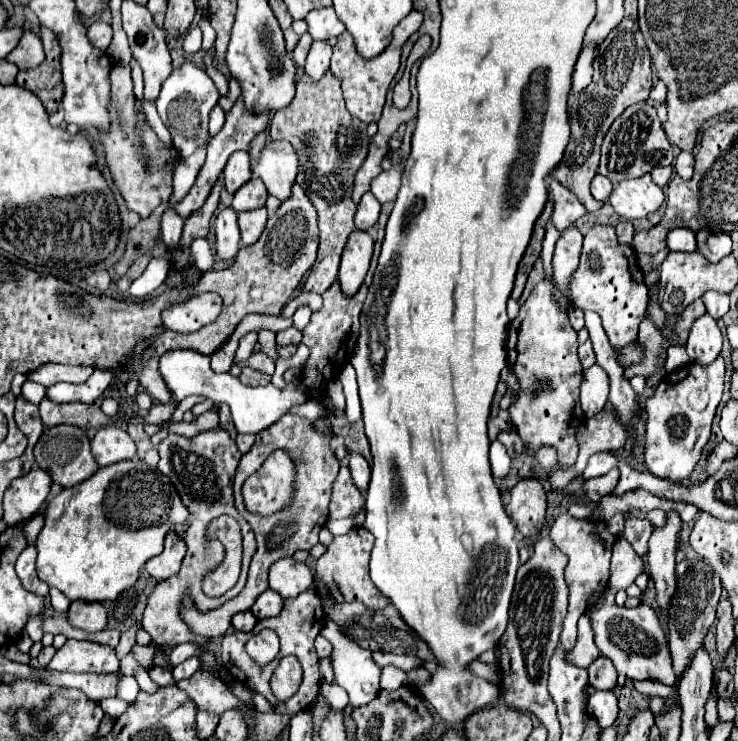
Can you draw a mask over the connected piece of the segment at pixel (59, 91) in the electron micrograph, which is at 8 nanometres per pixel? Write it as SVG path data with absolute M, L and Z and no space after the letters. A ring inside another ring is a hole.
M41 25L41 41L45 45L45 61L31 71L21 71L15 83L19 87L33 91L41 99L47 113L53 115L63 99L63 81L61 81L61 67L59 67L61 47L57 35L43 25Z

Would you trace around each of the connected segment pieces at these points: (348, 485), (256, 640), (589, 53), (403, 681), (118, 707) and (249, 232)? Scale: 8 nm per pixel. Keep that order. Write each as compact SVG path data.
M343 461L341 471L337 475L337 481L333 485L333 497L329 507L329 517L341 519L341 517L357 517L357 513L365 507L365 497L359 493L351 479L349 465Z
M263 629L247 641L245 651L259 667L265 667L279 653L279 637L271 629Z
M587 47L587 51L581 51L581 55L575 63L575 71L573 71L573 83L571 83L571 93L573 95L583 91L591 83L593 57L595 57L595 47Z
M387 665L381 669L380 687L381 689L387 689L387 691L393 691L393 689L399 689L403 685L409 685L409 679L407 679L407 673L395 665Z
M107 697L107 699L101 699L97 701L97 705L103 709L105 715L109 715L111 719L117 719L125 709L127 709L127 701L121 701L117 697Z
M259 207L255 211L239 213L239 229L241 229L241 243L251 245L259 235L263 233L263 227L267 223L267 209Z

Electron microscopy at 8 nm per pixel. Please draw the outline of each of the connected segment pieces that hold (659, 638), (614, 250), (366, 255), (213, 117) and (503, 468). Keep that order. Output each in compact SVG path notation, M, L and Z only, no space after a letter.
M611 589L611 595L603 601L603 607L595 613L589 615L595 631L595 643L607 659L613 661L617 673L625 675L627 679L641 681L641 679L657 679L665 685L677 685L677 675L671 667L671 655L669 647L665 643L665 633L661 629L659 617L651 607L617 607L613 603L615 591Z
M595 225L585 235L583 251L581 251L581 263L569 281L569 293L571 293L569 299L571 299L573 307L577 307L581 311L595 311L603 319L603 329L605 329L605 333L607 333L607 337L615 349L637 339L639 323L647 311L649 295L647 295L647 287L643 283L643 273L641 273L641 277L633 277L635 271L637 271L635 251L629 245L623 245L617 241L615 229L611 225Z
M355 229L343 249L341 267L339 267L339 283L345 295L353 295L369 269L369 261L373 255L373 237L367 231Z
M215 105L215 109L213 109L211 115L209 115L209 133L211 133L211 135L217 135L217 133L219 133L219 129L223 127L223 119L225 119L223 109L221 109L219 105Z
M493 441L491 443L491 451L489 451L489 461L491 461L491 471L495 479L505 479L511 467L511 457L507 455L507 449L501 441Z

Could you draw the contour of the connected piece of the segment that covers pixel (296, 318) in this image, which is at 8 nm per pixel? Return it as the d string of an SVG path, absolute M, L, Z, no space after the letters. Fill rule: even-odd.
M301 305L301 307L295 311L295 315L293 315L293 323L295 323L295 327L297 327L299 331L303 331L303 329L309 325L311 313L313 313L313 311L311 311L307 305Z

